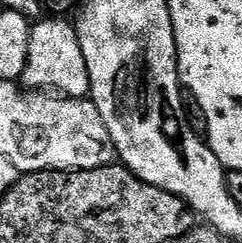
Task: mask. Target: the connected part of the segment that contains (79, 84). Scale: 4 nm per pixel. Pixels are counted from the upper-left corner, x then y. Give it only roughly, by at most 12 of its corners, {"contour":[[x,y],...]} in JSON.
{"contour":[[68,19],[32,25],[23,84],[87,98],[86,55]]}

